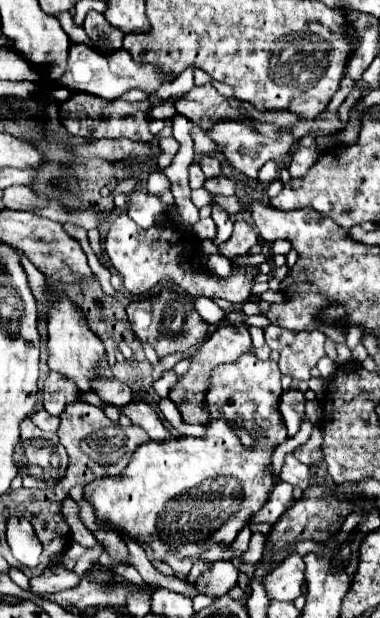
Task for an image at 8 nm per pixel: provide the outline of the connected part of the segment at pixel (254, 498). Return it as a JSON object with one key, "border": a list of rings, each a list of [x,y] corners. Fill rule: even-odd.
{"border":[[[250,351],[240,355],[230,365],[220,365],[210,373],[210,387],[204,397],[208,413],[208,435],[204,437],[176,437],[170,441],[148,441],[132,455],[130,465],[118,479],[98,479],[86,485],[84,495],[96,509],[96,517],[106,517],[110,523],[122,527],[134,539],[144,539],[152,545],[156,559],[164,555],[192,557],[206,549],[212,541],[234,541],[250,517],[268,501],[274,487],[274,473],[270,471],[270,457],[274,449],[288,439],[278,403],[282,395],[280,369],[272,359],[258,359]],[[238,429],[254,433],[256,445],[246,449],[240,443]]]}

